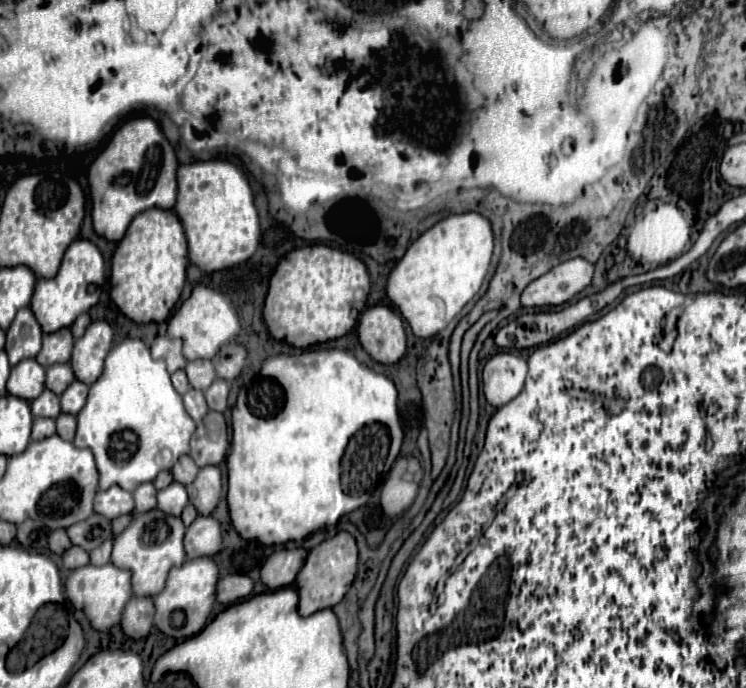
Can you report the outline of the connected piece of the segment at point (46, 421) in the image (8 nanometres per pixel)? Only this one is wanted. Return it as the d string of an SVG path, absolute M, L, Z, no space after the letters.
M35 418L33 420L33 432L31 432L33 440L41 440L41 438L47 438L53 434L55 434L55 420L53 418Z

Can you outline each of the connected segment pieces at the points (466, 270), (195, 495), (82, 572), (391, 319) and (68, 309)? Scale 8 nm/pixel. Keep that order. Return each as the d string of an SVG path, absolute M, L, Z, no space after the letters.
M477 212L451 214L423 232L387 278L387 296L419 338L439 334L479 292L493 256L491 222Z
M205 466L199 470L197 478L187 486L189 502L199 514L209 516L221 496L221 472L217 466Z
M105 564L105 566L81 566L77 570L73 570L65 582L65 594L67 600L85 612L85 616L89 618L91 626L99 632L107 632L109 628L117 626L121 622L121 612L125 602L131 598L131 572L117 568L113 564Z
M377 304L367 308L361 314L357 332L365 352L381 364L395 364L405 354L407 338L403 320L389 306Z
M85 238L73 240L71 246L65 250L59 272L53 278L41 278L35 286L31 310L41 322L43 332L51 334L71 326L79 314L87 312L91 306L99 302L103 282L105 282L105 262L99 248Z

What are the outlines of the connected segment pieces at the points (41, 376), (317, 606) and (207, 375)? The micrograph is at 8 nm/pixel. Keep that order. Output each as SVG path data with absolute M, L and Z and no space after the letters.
M25 358L11 368L7 390L13 396L33 400L45 390L45 368L35 358Z
M339 532L335 538L325 540L319 546L315 546L309 552L309 556L295 580L295 586L299 592L299 614L309 616L317 610L333 608L337 602L341 602L341 598L347 594L351 582L355 580L357 558L359 558L357 544L349 532Z
M193 360L193 362L187 362L187 378L189 378L189 384L197 390L207 390L211 386L211 382L215 380L215 370L213 370L213 362L211 360Z

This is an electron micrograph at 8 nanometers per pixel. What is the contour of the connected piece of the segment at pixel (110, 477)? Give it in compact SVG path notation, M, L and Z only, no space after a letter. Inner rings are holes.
M125 338L105 358L105 370L101 378L89 388L89 398L83 410L77 414L75 446L91 448L97 470L99 488L107 490L117 484L123 490L133 492L143 482L153 482L161 470L171 470L179 456L189 452L189 440L195 432L195 422L183 408L181 396L173 390L169 372L163 360L153 360L149 348L139 338Z

